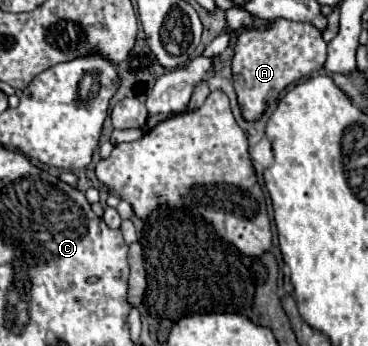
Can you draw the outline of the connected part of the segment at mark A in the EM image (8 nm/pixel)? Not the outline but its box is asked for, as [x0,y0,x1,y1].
[233,19,327,121]

